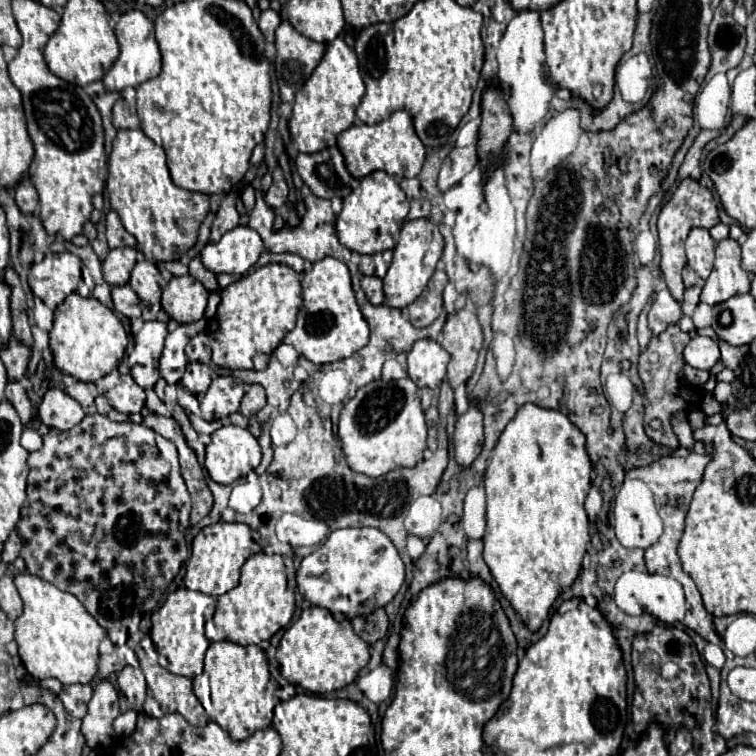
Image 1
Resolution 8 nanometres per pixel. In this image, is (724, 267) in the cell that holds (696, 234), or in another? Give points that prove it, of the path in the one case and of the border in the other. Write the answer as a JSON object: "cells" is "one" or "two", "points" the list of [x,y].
{"cells":"two","points":[[702,281],[708,279],[710,273],[712,272],[712,269],[714,268],[715,250],[717,242]]}

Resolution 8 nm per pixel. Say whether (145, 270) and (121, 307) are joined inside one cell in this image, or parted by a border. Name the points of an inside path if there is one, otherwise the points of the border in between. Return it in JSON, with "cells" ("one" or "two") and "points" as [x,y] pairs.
{"cells":"two","points":[[128,284],[136,292],[136,295],[138,295],[140,301],[142,301],[143,308]]}

